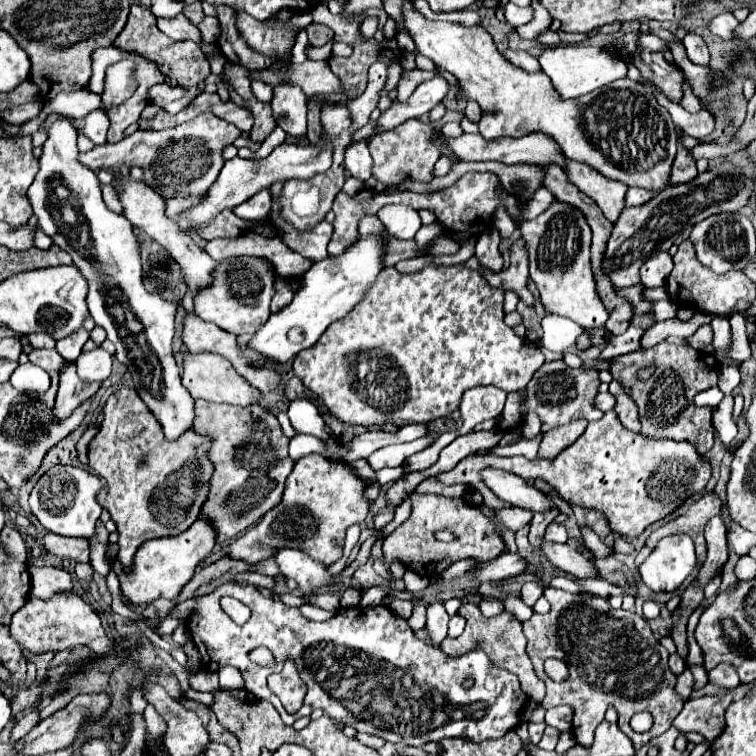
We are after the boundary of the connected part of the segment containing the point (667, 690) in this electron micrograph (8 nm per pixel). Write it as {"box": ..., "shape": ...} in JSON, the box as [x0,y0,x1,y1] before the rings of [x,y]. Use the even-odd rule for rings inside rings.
{"box":[523,588,683,750],"shape":[[[545,588],[543,596],[551,604],[551,610],[547,614],[533,614],[523,622],[527,654],[535,674],[547,684],[547,694],[541,706],[571,706],[571,730],[577,744],[583,746],[593,742],[593,732],[603,722],[609,706],[617,708],[618,726],[629,734],[637,750],[651,738],[661,736],[681,712],[683,700],[675,694],[675,674],[667,666],[669,652],[653,636],[647,620],[633,610],[613,610],[609,600],[597,594],[567,594],[557,588]],[[551,656],[563,660],[569,668],[569,678],[561,684],[555,684],[543,672],[543,662]],[[637,712],[649,712],[653,716],[651,730],[639,734],[631,728],[629,720]]]}

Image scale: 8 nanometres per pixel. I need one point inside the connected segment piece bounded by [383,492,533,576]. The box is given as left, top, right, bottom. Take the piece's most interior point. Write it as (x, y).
(477, 536)

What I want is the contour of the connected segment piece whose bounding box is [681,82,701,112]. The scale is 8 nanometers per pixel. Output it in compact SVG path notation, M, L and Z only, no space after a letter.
M687 82L683 84L683 100L681 100L681 106L685 108L685 110L689 110L689 112L697 112L697 110L701 110L701 104L699 104L699 100L691 94L691 88L687 86Z

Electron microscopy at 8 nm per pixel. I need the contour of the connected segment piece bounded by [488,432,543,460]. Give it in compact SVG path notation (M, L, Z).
M540 432L532 440L522 439L518 443L504 447L497 445L492 449L490 449L488 454L500 457L510 457L520 455L526 457L527 459L533 460L537 457L538 448L542 435L543 433Z

